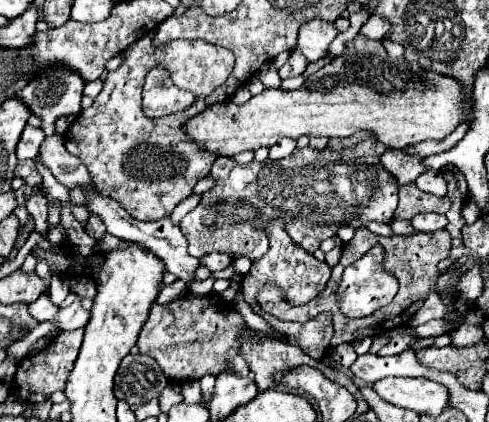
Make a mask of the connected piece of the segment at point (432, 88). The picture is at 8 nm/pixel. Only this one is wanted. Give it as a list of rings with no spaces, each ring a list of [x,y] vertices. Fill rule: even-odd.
[[[361,34],[351,40],[351,46],[347,46],[347,50],[343,52],[343,56],[337,56],[333,62],[329,62],[327,66],[323,66],[319,72],[315,72],[311,78],[305,80],[305,84],[299,88],[299,90],[283,90],[283,88],[271,88],[271,90],[265,90],[263,94],[259,96],[253,96],[247,104],[243,106],[237,106],[233,104],[231,100],[227,102],[217,102],[217,104],[211,104],[207,106],[207,110],[195,118],[191,118],[185,126],[185,132],[187,136],[191,136],[199,146],[203,146],[205,150],[213,152],[213,154],[219,154],[219,156],[233,156],[233,154],[239,154],[239,152],[245,152],[245,150],[259,150],[263,146],[271,148],[277,140],[281,138],[299,138],[299,136],[327,136],[327,138],[347,138],[359,130],[367,130],[371,132],[379,142],[383,142],[385,146],[389,148],[407,148],[407,146],[413,146],[421,140],[443,140],[445,136],[449,136],[459,124],[471,124],[473,122],[473,100],[471,100],[471,94],[463,94],[463,86],[459,86],[459,82],[455,82],[455,78],[447,78],[443,74],[435,74],[431,70],[423,70],[417,62],[407,62],[405,58],[389,58],[389,54],[385,52],[383,44],[379,40],[369,40],[369,38],[363,38]]]

